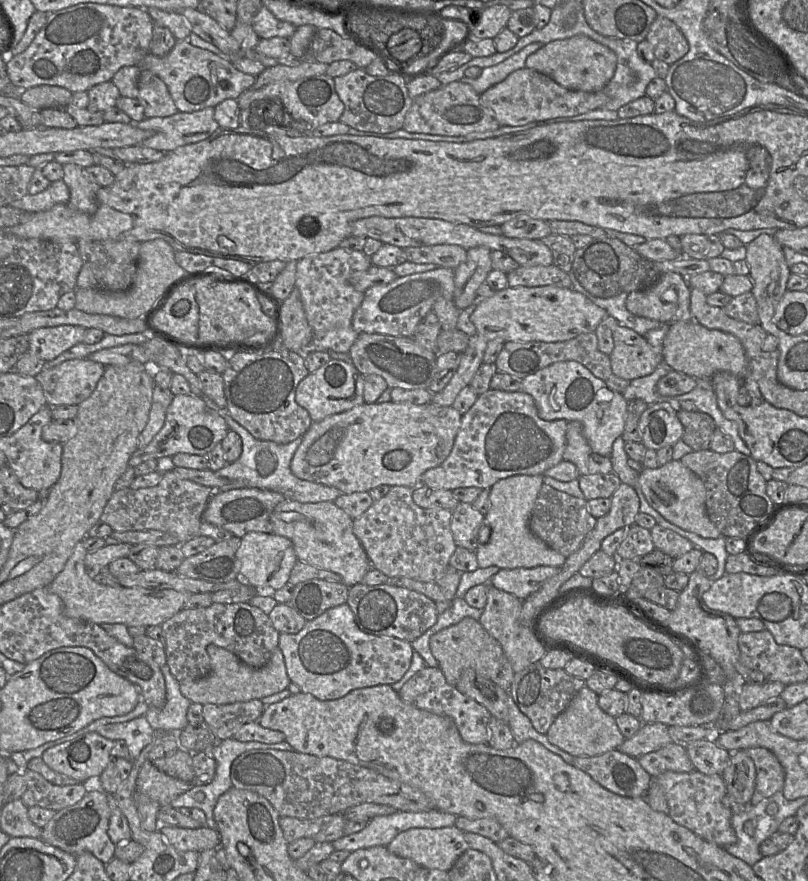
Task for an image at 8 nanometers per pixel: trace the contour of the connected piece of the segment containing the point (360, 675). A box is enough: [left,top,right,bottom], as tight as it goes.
[279,603,413,701]

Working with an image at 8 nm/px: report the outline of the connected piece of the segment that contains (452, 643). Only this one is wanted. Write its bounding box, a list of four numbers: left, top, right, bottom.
[429,617,515,691]

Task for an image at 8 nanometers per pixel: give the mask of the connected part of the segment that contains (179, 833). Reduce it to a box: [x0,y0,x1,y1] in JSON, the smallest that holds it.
[159,826,220,853]

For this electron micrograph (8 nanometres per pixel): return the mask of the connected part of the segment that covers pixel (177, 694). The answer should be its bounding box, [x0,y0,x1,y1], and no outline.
[145,664,191,734]

